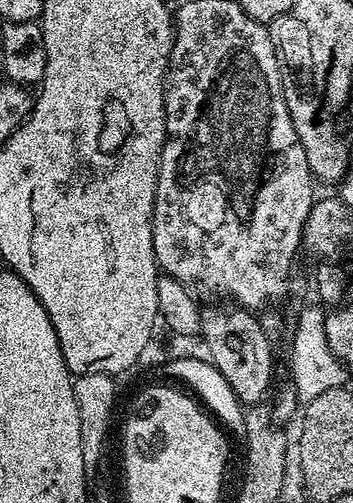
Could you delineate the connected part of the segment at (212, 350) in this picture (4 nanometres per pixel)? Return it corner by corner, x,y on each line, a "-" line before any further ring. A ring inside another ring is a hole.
231,307
232,309
208,309
205,308
200,314
202,327
200,334
202,342
208,348
206,352
207,360
218,371
222,371
222,379
230,383
234,395
245,407
259,405
265,400
264,396
268,393
268,388
272,385
272,353
274,346
267,342
265,332
259,326
259,316
255,312
249,311
243,307

